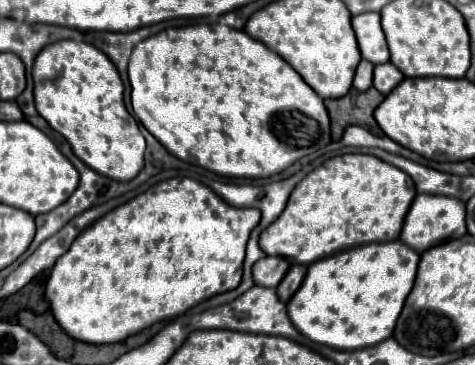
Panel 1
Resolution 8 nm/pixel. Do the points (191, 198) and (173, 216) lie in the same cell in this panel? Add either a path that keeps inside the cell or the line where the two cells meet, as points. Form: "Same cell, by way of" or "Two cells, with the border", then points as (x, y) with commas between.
Same cell, by way of (182, 204)

